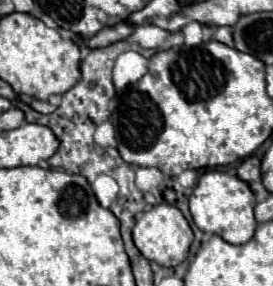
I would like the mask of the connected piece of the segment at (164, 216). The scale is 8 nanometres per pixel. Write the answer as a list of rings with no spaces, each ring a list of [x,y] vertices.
[[[163,203],[163,205],[151,207],[147,213],[143,213],[137,219],[135,229],[133,229],[133,241],[145,259],[155,261],[163,267],[177,267],[179,263],[187,259],[187,253],[193,241],[193,231],[187,219],[183,217],[183,213],[175,205]]]

